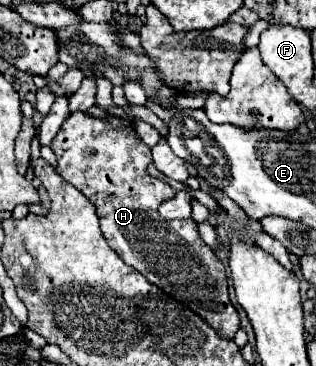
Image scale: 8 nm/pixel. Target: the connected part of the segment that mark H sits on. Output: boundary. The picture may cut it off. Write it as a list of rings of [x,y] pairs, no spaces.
[[[74,111],[62,123],[50,149],[56,153],[62,179],[96,205],[100,229],[122,261],[212,323],[220,337],[232,339],[240,327],[240,319],[228,299],[226,269],[202,241],[198,225],[192,219],[168,221],[158,215],[158,205],[172,199],[176,191],[166,181],[148,175],[146,167],[152,161],[150,147],[142,143],[132,123],[124,119],[124,127],[116,129],[108,121]]]

